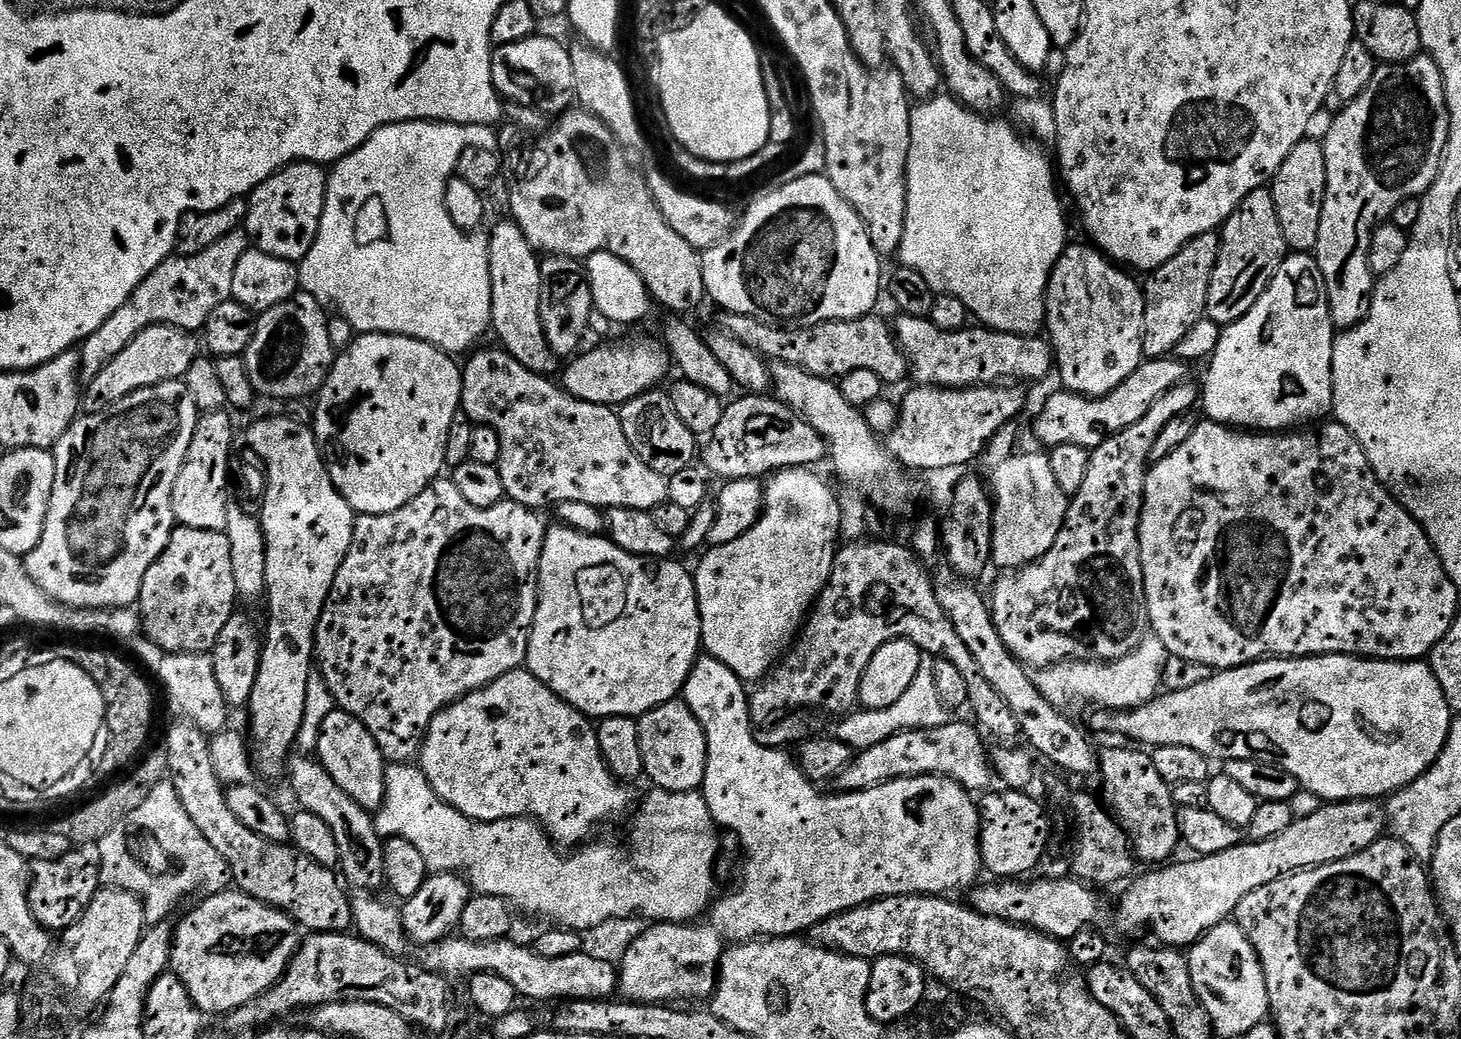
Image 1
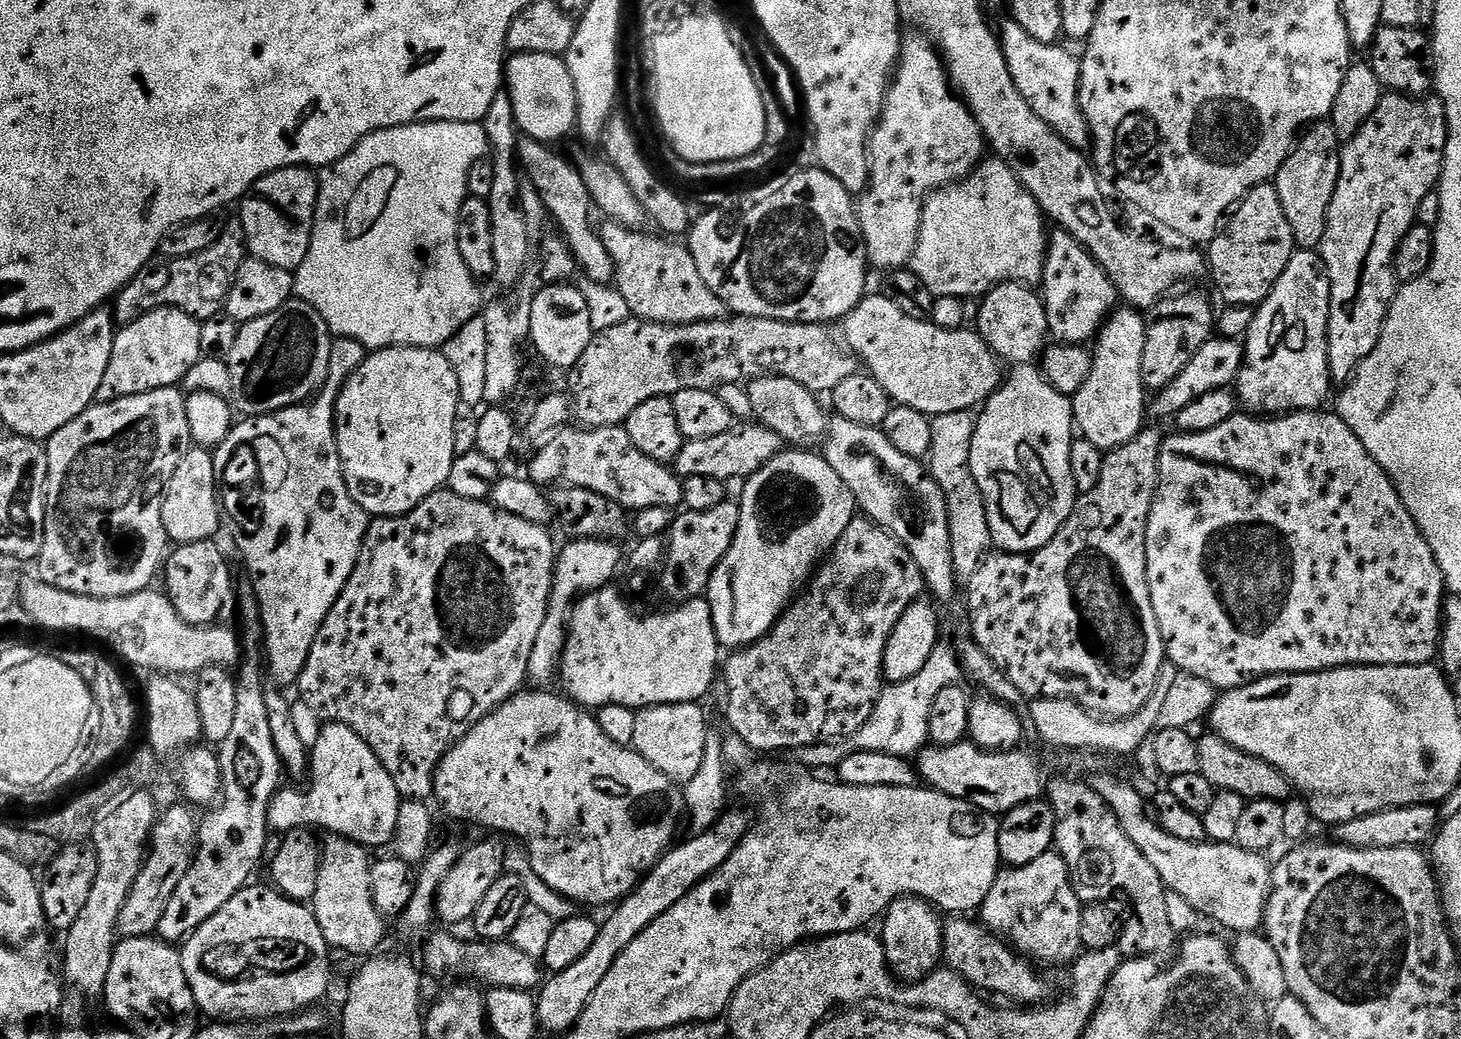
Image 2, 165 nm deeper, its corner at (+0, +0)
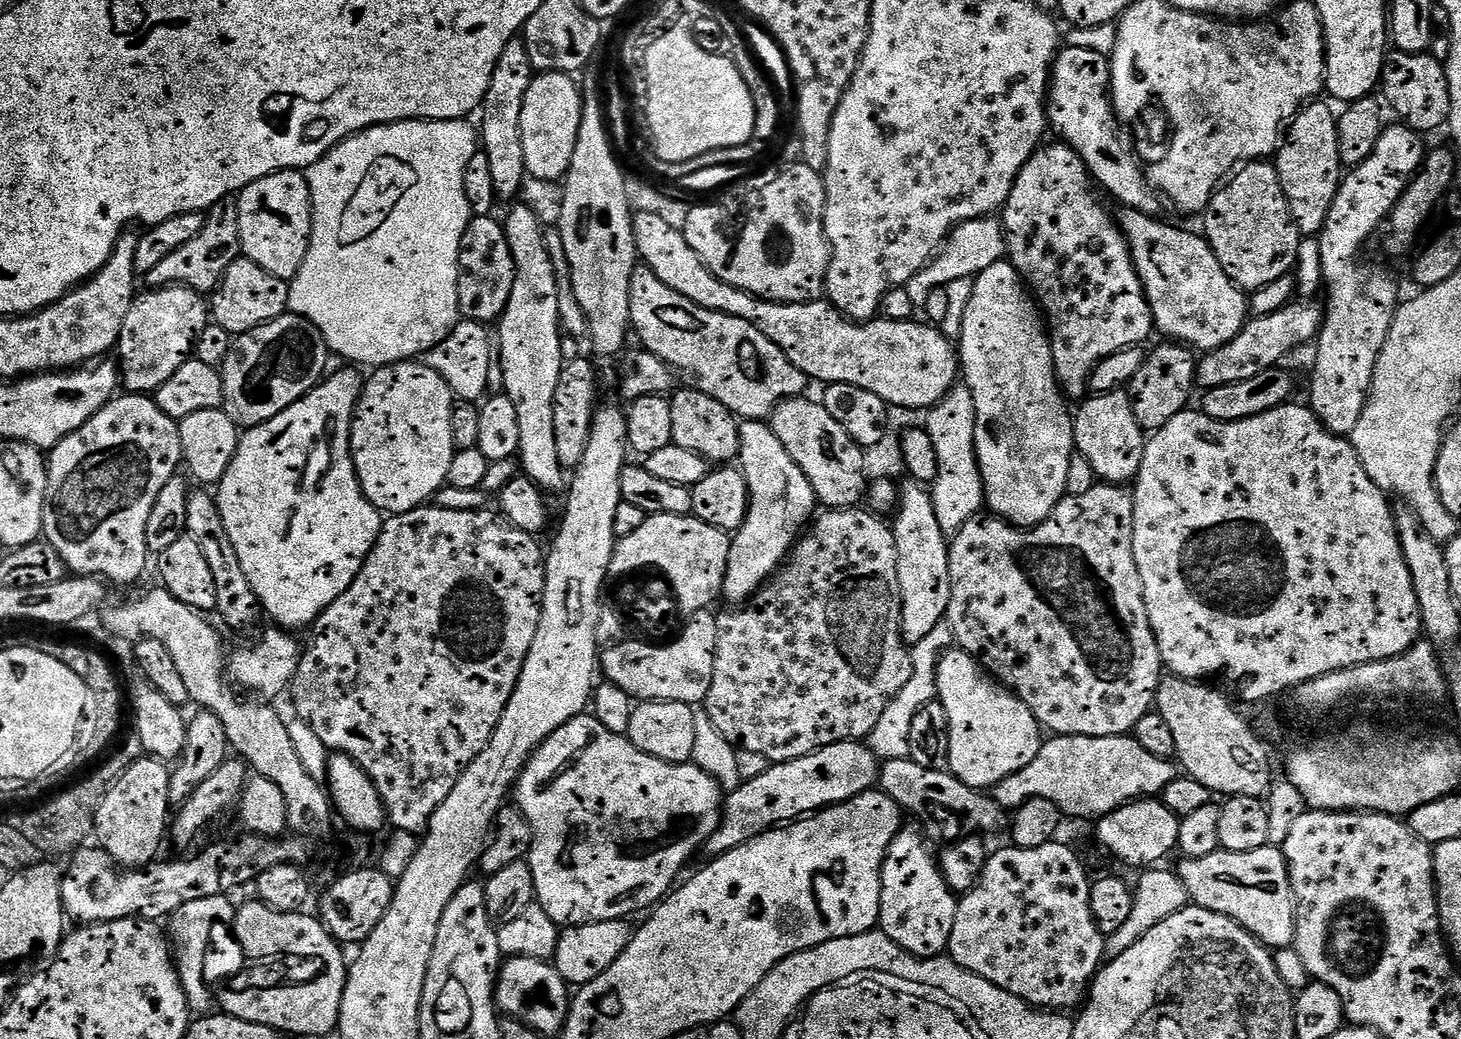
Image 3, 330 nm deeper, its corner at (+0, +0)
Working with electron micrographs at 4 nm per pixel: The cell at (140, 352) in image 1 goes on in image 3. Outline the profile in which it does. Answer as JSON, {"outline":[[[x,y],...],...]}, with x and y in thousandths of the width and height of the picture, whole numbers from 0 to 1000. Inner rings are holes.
{"outline":[[[116,275],[114,277],[105,277],[99,279],[94,284],[89,295],[89,302],[86,302],[86,310],[84,310],[84,321],[81,332],[82,346],[81,346],[81,362],[88,378],[104,379],[107,373],[122,356],[132,342],[136,321],[144,310],[144,293],[138,282],[125,275]]]}

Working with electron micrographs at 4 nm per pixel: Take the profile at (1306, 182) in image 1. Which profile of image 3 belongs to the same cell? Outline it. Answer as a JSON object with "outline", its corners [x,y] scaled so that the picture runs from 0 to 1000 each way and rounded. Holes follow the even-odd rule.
{"outline":[[[896,98],[884,113],[880,134],[872,150],[875,171],[883,198],[883,206],[893,229],[903,228],[919,172],[914,124],[916,112],[914,107],[912,109],[911,99],[903,99]]]}

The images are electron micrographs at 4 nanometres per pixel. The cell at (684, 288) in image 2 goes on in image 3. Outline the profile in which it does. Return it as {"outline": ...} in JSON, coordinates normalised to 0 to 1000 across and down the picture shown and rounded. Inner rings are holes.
{"outline":[[[436,256],[431,271],[431,316],[433,321],[435,319],[436,325],[441,330],[439,331],[440,338],[453,345],[453,348],[456,348],[463,359],[469,358],[474,362],[473,369],[476,376],[494,387],[494,391],[497,391],[497,395],[500,395],[507,405],[525,405],[532,389],[550,382],[550,372],[554,370],[549,356],[546,356],[546,352],[543,352],[535,336],[530,333],[530,329],[522,321],[522,318],[513,314],[513,310],[508,306],[502,306],[491,298],[483,298],[483,295],[478,295],[478,291],[472,291],[472,287],[467,287],[464,279],[459,279],[456,271],[440,256]]]}

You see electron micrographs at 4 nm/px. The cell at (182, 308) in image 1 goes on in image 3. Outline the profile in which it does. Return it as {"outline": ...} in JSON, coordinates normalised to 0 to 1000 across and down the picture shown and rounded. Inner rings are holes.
{"outline":[[[153,189],[146,199],[142,201],[137,224],[127,233],[127,237],[122,237],[119,244],[114,244],[114,248],[111,248],[105,260],[98,263],[97,269],[101,272],[99,274],[102,278],[125,275],[138,283],[144,283],[157,258],[157,252],[165,249],[165,246],[163,198],[159,189]]]}

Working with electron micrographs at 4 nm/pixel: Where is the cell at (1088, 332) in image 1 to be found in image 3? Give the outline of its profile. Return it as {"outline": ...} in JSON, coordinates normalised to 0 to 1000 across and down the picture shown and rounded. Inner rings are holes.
{"outline":[[[771,376],[745,380],[737,393],[739,394],[736,394],[734,405],[736,434],[742,439],[746,449],[749,449],[754,463],[767,468],[777,463],[782,449],[784,417],[780,411],[779,402],[776,402]]]}

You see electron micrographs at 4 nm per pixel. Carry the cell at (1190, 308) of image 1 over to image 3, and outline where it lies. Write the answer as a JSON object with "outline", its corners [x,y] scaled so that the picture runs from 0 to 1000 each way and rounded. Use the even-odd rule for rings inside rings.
{"outline":[[[794,329],[789,339],[784,342],[779,360],[771,371],[771,376],[773,383],[773,391],[776,395],[776,402],[779,402],[780,411],[784,417],[791,416],[801,402],[804,402],[807,397],[811,396],[816,385],[816,373],[819,372],[819,352],[820,343],[817,336],[807,329]]]}

